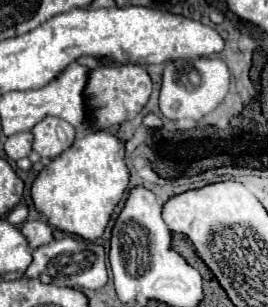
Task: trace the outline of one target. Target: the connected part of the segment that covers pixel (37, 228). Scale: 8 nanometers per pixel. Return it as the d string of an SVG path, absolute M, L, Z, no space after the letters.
M34 220L34 222L24 222L20 226L20 232L24 234L24 238L28 238L28 246L34 250L38 246L44 246L48 242L52 242L54 234L52 234L52 228L46 224L46 222L40 222L40 220Z

